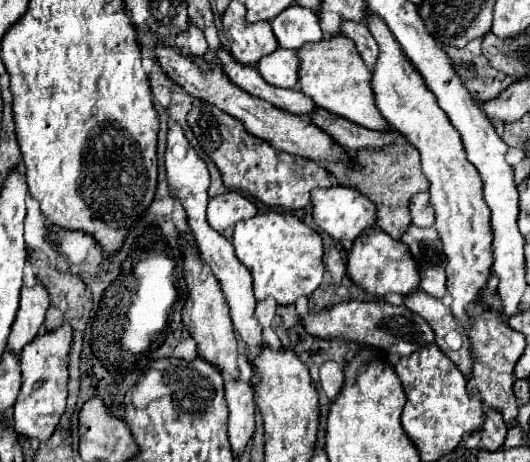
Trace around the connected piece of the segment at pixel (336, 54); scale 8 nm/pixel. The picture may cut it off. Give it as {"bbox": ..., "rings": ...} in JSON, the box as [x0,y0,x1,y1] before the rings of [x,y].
{"bbox":[296,34,388,130],"rings":[[[338,34],[332,38],[322,38],[318,44],[306,44],[306,48],[300,48],[296,54],[300,58],[300,90],[310,96],[320,108],[344,116],[370,130],[388,128],[386,120],[374,104],[374,92],[370,88],[370,70],[366,68],[366,64],[362,64],[362,56],[358,54],[354,42],[348,36]]]}

